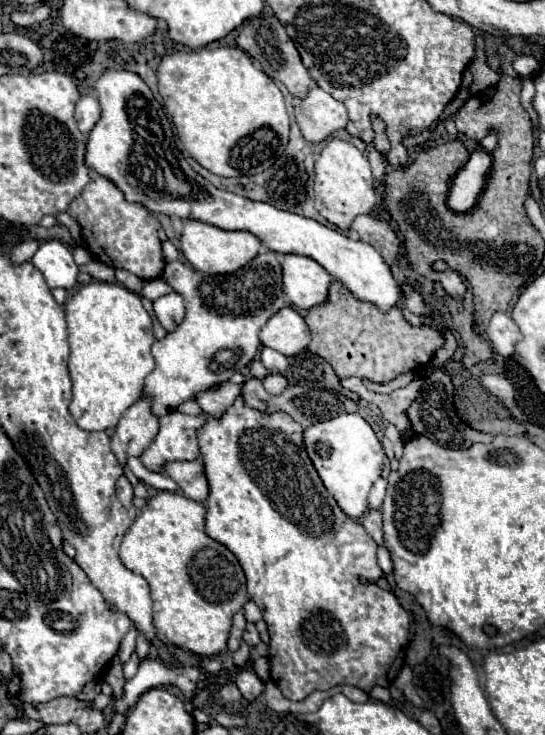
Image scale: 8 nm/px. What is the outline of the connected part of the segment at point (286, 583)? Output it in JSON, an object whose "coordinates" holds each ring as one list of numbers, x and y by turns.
{"coordinates":[[238,396,236,402,222,416,218,416,218,418,208,416,206,424,196,432,200,454,202,454,202,464,204,464,204,474,208,478,208,486,210,486,210,494,206,498,206,508,208,508,206,510,206,534,210,538,218,540,220,544,224,544,238,558,238,562,246,574,246,580,248,580,250,598,264,612,264,622,268,624,268,632,270,632,268,660,272,664,272,670,270,670,272,680,278,684,278,688,282,690,282,694,288,700,304,700,314,690,330,690,338,684,358,686,366,692,370,692,376,684,388,686,390,678,396,678,396,674,404,666,404,656,406,656,404,652,406,652,408,634,410,634,410,614,400,606,394,592,378,586,378,580,382,578,384,572,380,570,380,566,376,562,376,548,378,548,376,542,366,534,362,524,354,522,340,510,334,496,324,488,312,460,308,458,308,452,304,446,304,436,302,436,304,428,298,422,294,422,292,416,286,412,266,414,266,412,258,412,256,408,246,408,246,402,242,400,242,396]]}

